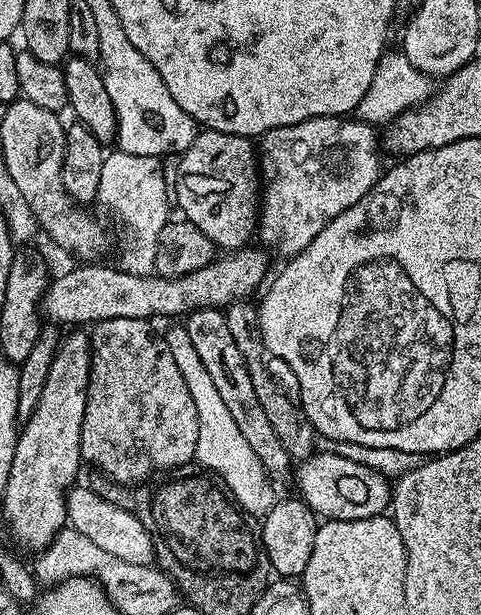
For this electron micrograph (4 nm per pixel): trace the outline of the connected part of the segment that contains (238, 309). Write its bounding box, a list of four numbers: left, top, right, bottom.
[225,301,316,461]

